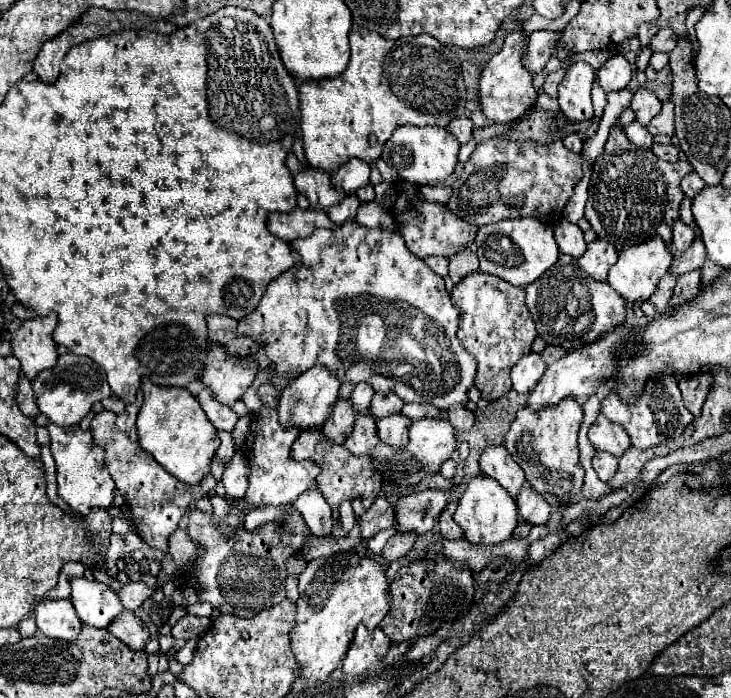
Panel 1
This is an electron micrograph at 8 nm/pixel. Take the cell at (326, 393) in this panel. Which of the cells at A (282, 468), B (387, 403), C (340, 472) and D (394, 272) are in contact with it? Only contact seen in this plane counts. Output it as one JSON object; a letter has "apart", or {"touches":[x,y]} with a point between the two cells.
{"A":{"touches":[282,424]},"B":"apart","C":{"touches":[310,430]},"D":{"touches":[315,366]}}

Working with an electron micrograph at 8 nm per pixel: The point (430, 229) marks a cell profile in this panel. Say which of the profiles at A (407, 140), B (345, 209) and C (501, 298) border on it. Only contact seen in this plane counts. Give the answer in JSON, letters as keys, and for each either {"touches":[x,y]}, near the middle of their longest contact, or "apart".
{"A":{"touches":[409,182]},"B":"apart","C":"apart"}

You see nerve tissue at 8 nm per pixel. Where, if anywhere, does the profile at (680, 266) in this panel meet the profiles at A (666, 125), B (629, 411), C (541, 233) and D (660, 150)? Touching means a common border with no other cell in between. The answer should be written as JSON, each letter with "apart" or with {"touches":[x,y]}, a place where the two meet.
{"A":"apart","B":"apart","C":"apart","D":"apart"}

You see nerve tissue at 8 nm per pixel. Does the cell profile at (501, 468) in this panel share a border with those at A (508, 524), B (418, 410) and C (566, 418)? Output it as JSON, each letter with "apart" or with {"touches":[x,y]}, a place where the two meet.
{"A":{"touches":[498,483]},"B":"apart","C":{"touches":[516,462]}}

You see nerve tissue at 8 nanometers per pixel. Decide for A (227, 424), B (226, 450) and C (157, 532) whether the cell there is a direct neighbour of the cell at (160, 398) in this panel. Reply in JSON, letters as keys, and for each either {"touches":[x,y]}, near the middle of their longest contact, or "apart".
{"A":{"touches":[205,414]},"B":{"touches":[219,443]},"C":{"touches":[165,469]}}

